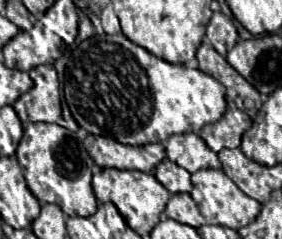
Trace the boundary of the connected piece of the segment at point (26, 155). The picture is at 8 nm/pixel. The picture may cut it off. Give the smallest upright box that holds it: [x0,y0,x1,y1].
[17,123,97,217]

